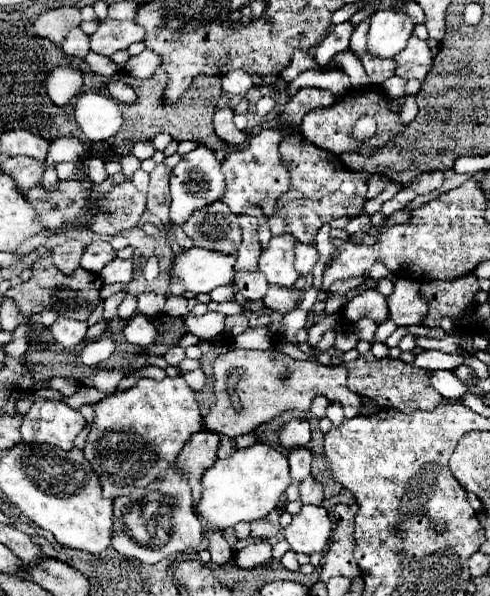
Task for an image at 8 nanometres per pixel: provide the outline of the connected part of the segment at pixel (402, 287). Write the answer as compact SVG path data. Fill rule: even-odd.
M399 279L395 283L395 291L387 297L389 317L397 325L419 325L427 315L427 301L419 293L419 281L415 279Z

